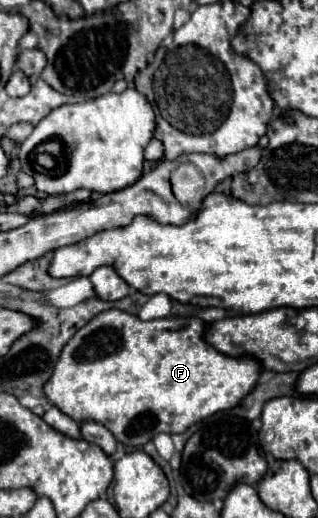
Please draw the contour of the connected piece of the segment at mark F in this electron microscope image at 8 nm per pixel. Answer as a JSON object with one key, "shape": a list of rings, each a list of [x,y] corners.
{"shape":[[[107,310],[89,320],[63,346],[51,378],[45,382],[45,398],[75,422],[99,422],[117,442],[139,448],[159,432],[181,434],[195,422],[237,406],[257,384],[261,364],[255,358],[231,358],[203,340],[207,322],[191,318],[161,318],[141,322],[135,314],[123,310]]]}

